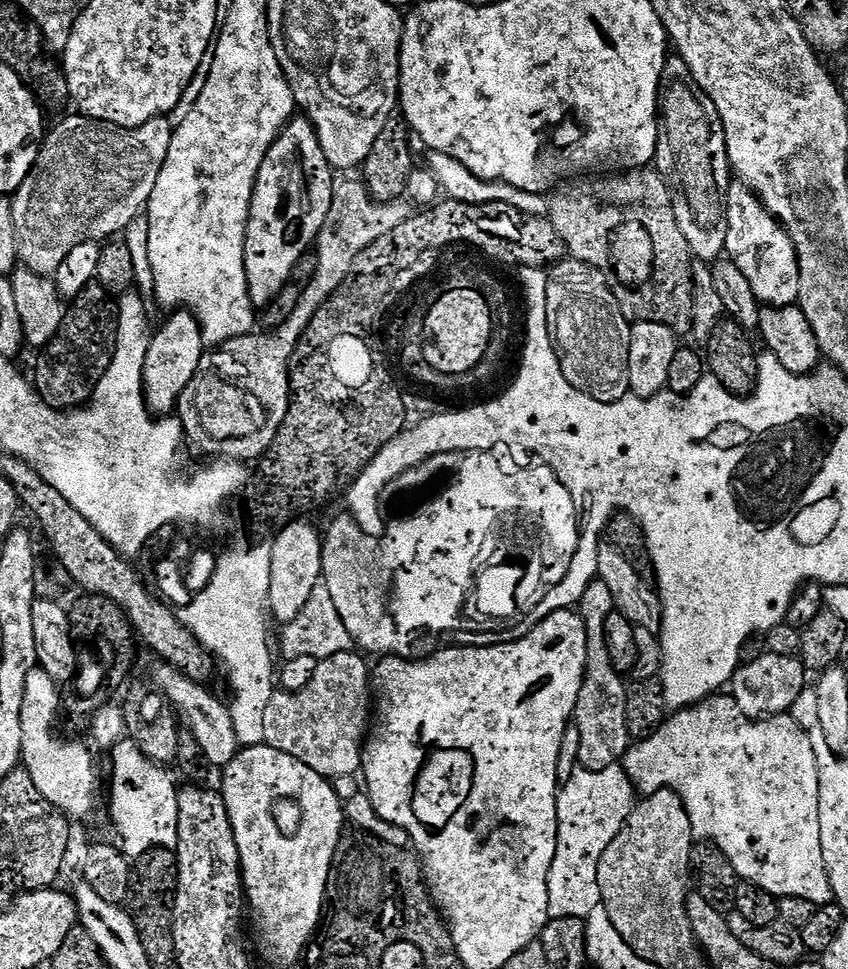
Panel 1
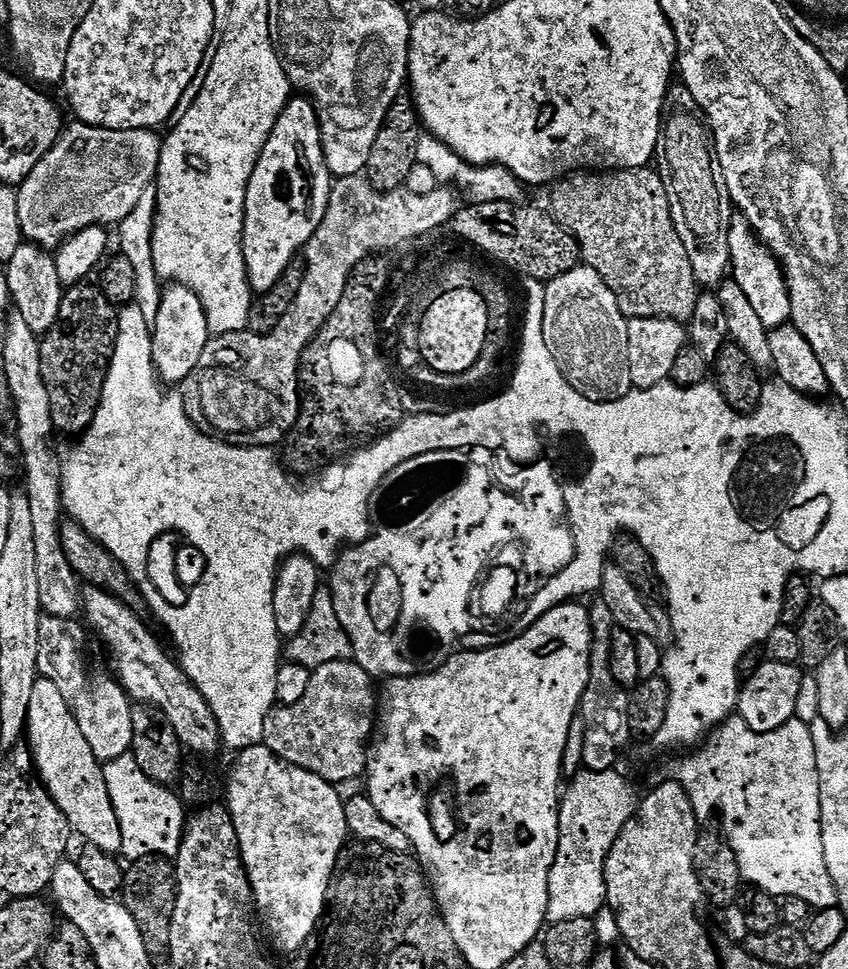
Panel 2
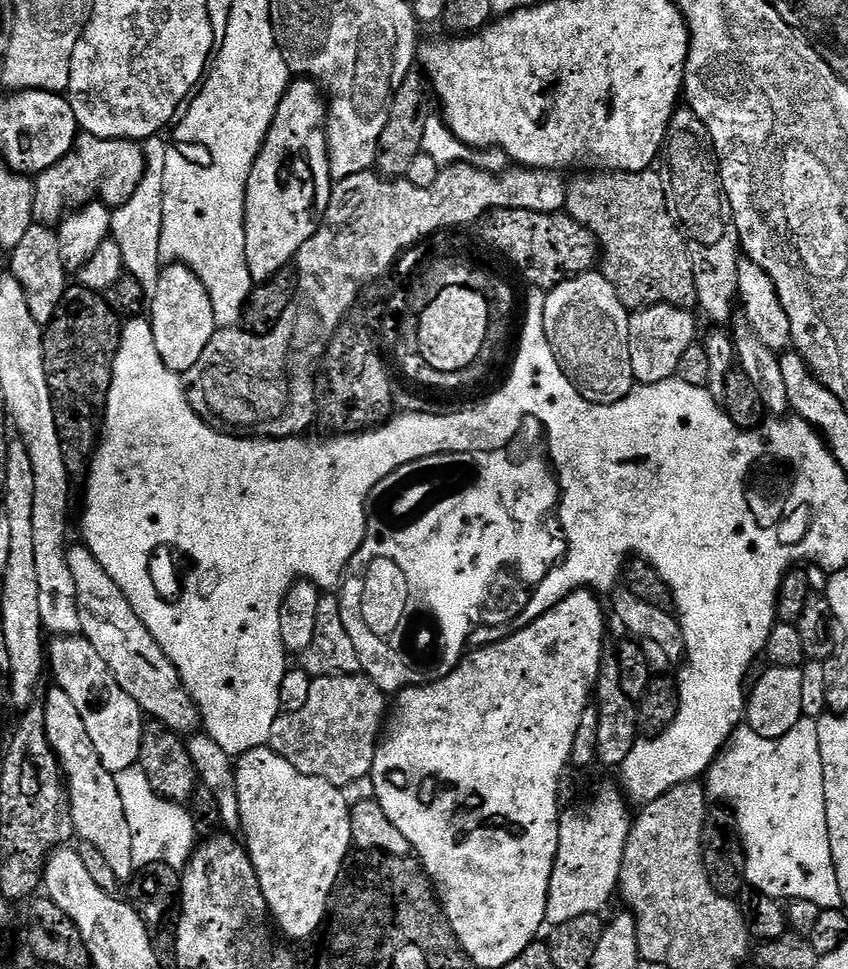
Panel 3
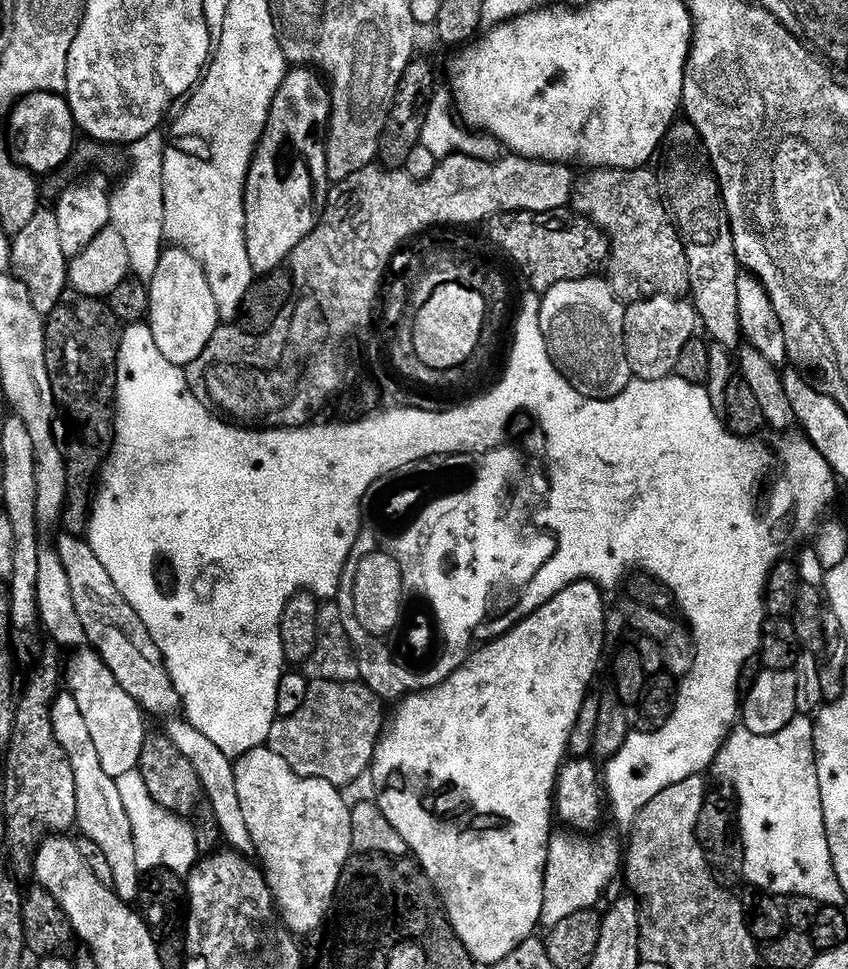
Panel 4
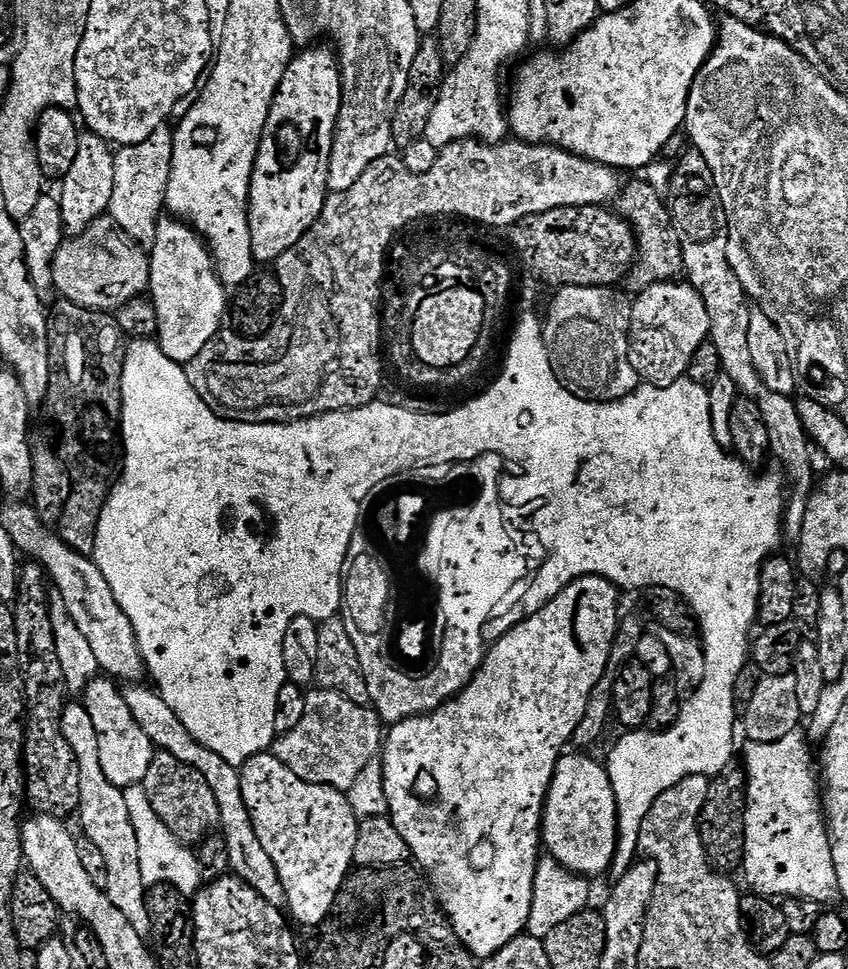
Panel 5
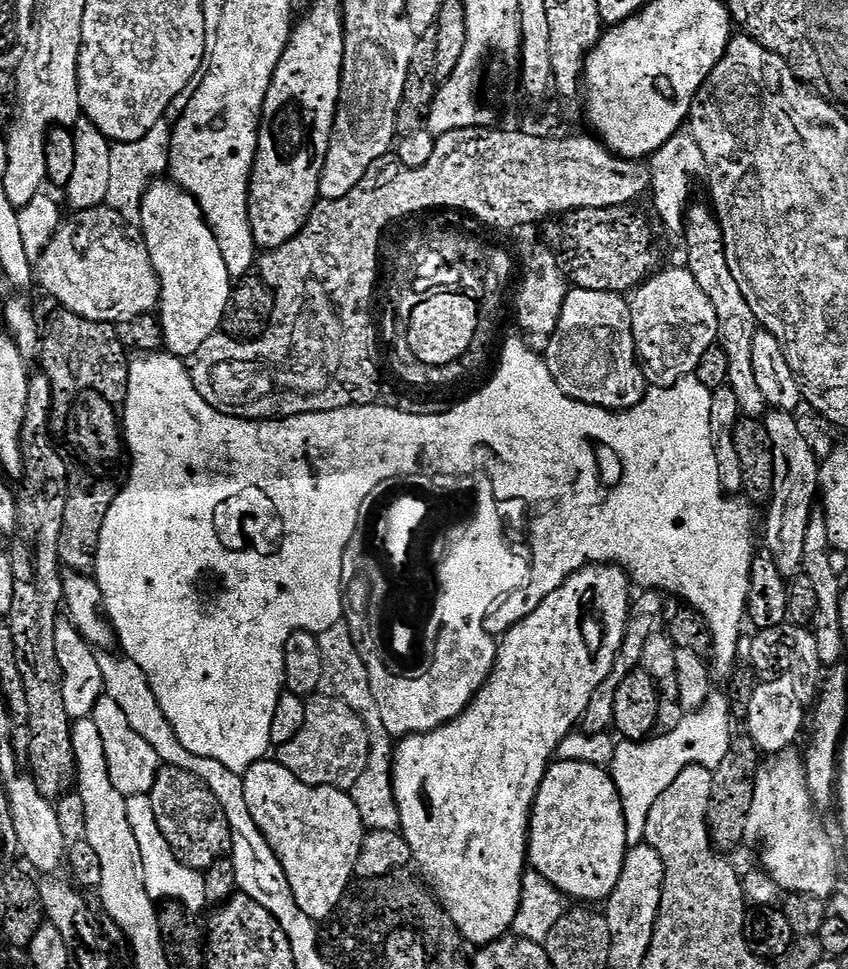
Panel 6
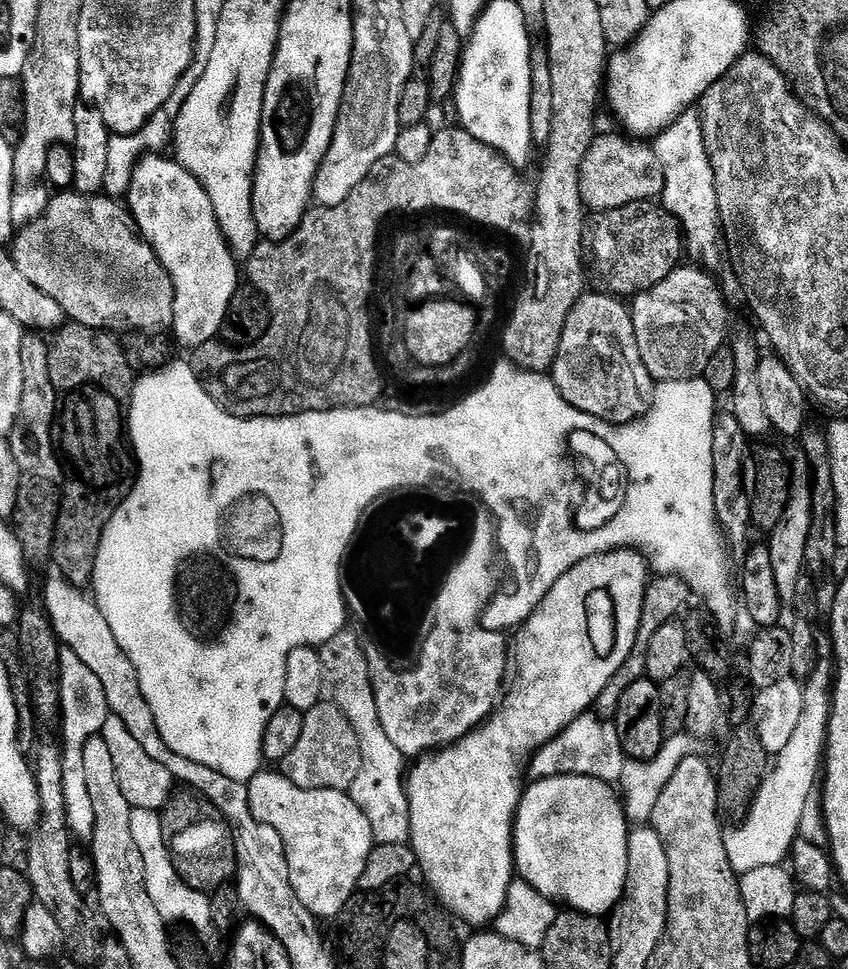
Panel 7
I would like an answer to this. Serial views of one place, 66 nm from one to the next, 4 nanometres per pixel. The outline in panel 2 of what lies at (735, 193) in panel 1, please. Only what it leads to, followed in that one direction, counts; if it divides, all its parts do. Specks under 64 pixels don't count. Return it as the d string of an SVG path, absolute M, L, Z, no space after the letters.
M733 215L730 234L730 265L731 279L746 293L746 298L754 306L758 318L770 330L775 330L789 323L792 318L792 307L790 306L790 294L788 293L788 279L784 277L784 270L776 256L768 249L768 245L760 243L752 227L748 224L746 217Z

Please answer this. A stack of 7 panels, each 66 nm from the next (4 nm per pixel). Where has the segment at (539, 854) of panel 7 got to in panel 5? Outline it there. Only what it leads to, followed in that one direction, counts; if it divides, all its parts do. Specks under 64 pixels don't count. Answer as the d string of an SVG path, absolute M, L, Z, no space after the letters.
M569 754L561 755L559 762L556 764L556 769L552 775L552 781L548 787L548 796L544 800L544 819L542 821L542 844L546 849L547 855L553 860L557 860L560 865L567 868L569 872L575 872L577 876L585 878L593 878L592 876L600 876L609 871L612 866L612 859L616 853L616 799L614 798L614 786L608 777L608 769L603 763L600 764L596 760L591 760L588 754L576 754L580 756L568 756Z

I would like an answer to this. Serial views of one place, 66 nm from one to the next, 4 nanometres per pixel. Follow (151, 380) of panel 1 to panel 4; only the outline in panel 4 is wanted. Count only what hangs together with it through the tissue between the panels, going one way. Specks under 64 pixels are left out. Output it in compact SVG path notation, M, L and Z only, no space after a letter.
M165 247L161 254L161 261L158 262L158 270L155 271L154 278L148 284L148 297L150 306L146 323L152 329L154 342L158 342L158 350L162 350L162 355L171 364L181 366L192 364L194 358L198 358L198 354L202 354L202 350L206 350L206 342L210 342L210 338L214 338L216 329L222 324L218 314L218 302L214 302L214 290L210 290L206 270L184 248Z

